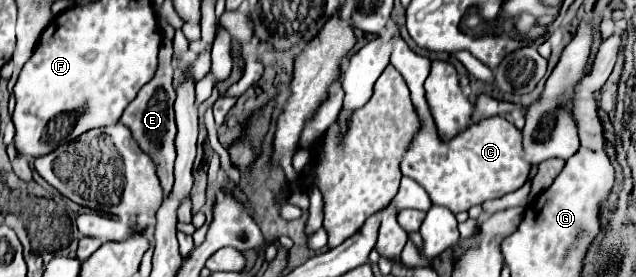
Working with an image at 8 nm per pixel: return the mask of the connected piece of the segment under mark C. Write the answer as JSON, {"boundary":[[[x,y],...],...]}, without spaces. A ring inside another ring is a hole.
{"boundary":[[[399,35],[390,56],[390,63],[402,73],[408,89],[412,93],[412,103],[422,119],[422,129],[416,133],[410,149],[402,159],[402,175],[412,177],[424,185],[434,205],[444,205],[452,213],[468,211],[474,205],[482,205],[488,199],[498,199],[502,195],[520,189],[530,173],[530,163],[524,159],[522,131],[508,123],[504,117],[490,117],[486,121],[474,123],[468,131],[448,139],[448,143],[436,137],[436,125],[424,97],[424,81],[430,71],[430,59],[416,55]]]}

